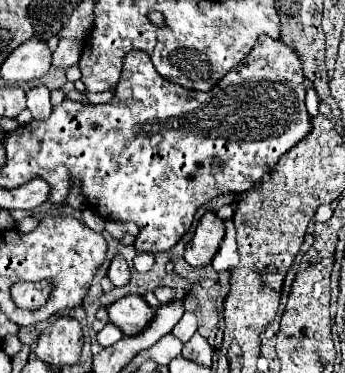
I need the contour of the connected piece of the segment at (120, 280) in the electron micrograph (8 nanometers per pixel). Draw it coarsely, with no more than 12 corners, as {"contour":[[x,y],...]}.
{"contour":[[117,255],[107,277],[115,287],[125,287],[131,279],[127,261]]}

